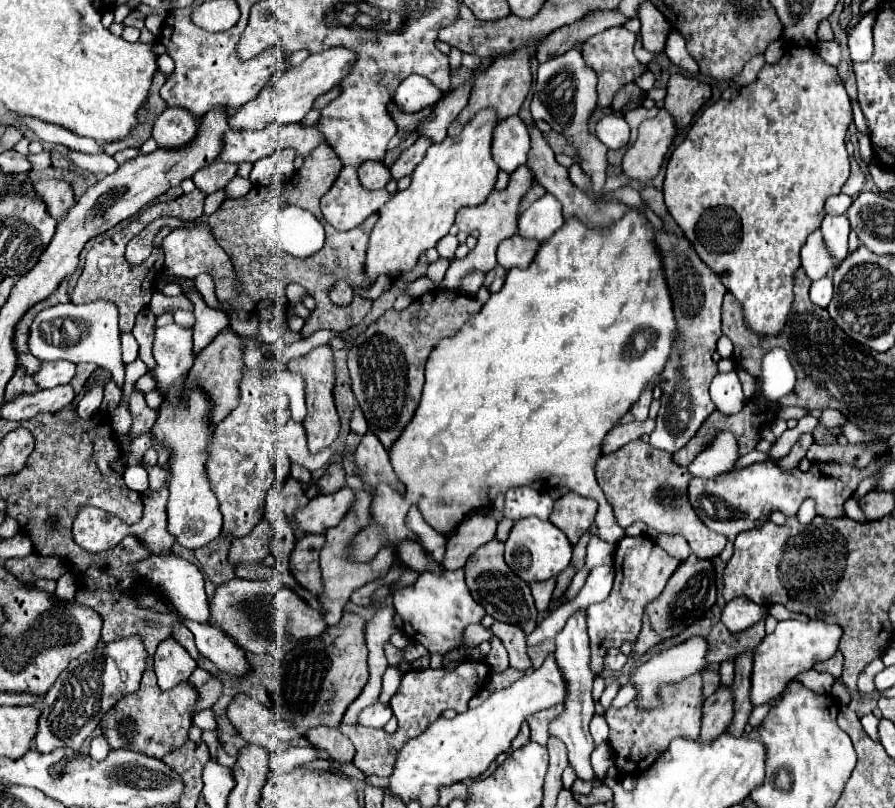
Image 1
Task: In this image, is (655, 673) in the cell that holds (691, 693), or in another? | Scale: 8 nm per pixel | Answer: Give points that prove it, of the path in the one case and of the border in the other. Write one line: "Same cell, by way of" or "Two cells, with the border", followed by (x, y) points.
Two cells, with the border (635, 700), (642, 709), (646, 711), (652, 710), (658, 706), (658, 691), (664, 685), (681, 682), (681, 680), (688, 678), (691, 674), (702, 673)

